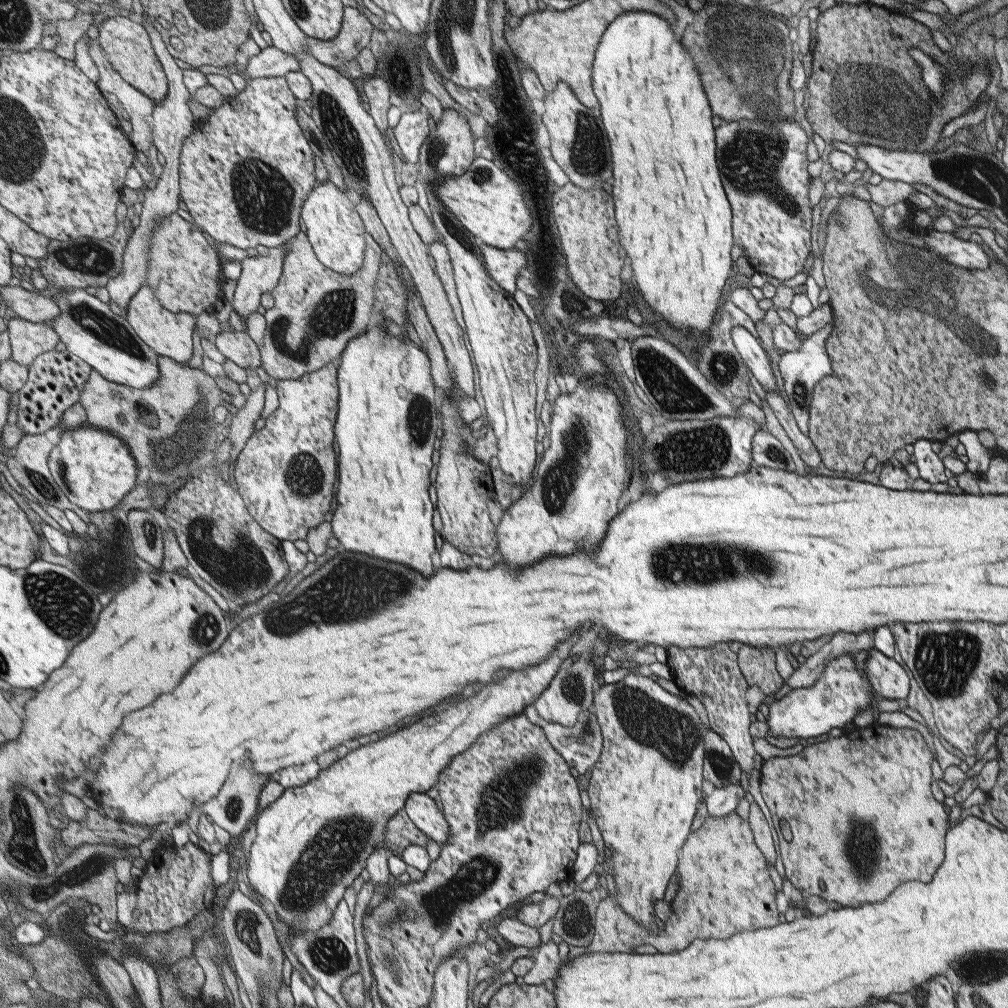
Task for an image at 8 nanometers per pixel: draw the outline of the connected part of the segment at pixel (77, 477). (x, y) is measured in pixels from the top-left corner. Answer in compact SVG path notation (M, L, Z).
M87 424L57 432L56 440L50 457L55 480L70 501L85 512L112 512L136 488L139 462L130 445L118 435Z

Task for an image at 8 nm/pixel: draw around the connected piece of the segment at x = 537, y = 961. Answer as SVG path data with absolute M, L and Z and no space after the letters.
M554 941L541 943L538 953L535 953L534 966L524 976L520 978L520 982L526 985L548 985L552 984L552 979L558 977L558 969L560 969L560 954L558 953L558 945Z

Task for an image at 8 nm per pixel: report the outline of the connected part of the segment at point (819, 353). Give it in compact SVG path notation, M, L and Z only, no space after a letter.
M826 324L820 330L812 331L807 339L801 341L801 347L793 352L780 353L778 362L780 376L784 380L784 392L790 402L790 410L793 412L799 429L806 435L809 434L810 405L813 399L813 390L817 382L832 374L831 358L827 353L826 341L833 331L833 326Z

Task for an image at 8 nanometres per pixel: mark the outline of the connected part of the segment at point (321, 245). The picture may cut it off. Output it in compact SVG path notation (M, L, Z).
M330 180L320 183L308 197L303 210L304 229L318 256L326 266L345 275L353 275L363 265L366 250L364 225L355 197Z

